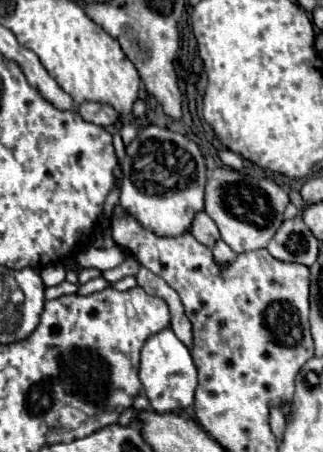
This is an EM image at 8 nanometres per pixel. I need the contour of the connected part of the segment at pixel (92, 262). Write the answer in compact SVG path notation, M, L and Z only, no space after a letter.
M117 245L109 247L109 249L95 249L95 247L85 247L83 251L79 251L75 255L75 261L81 263L83 269L87 267L93 267L93 269L99 269L99 271L105 271L105 269L113 269L117 267L121 261L125 259L125 251Z

